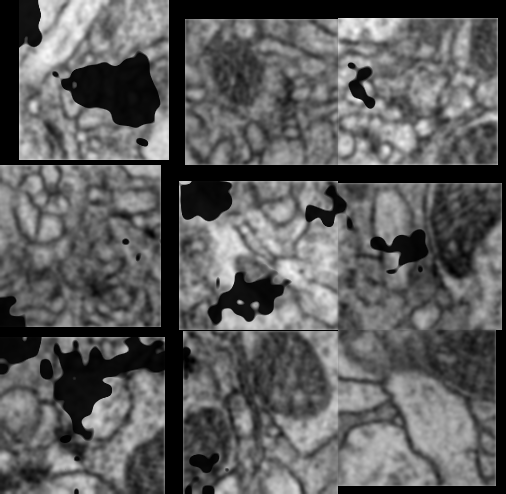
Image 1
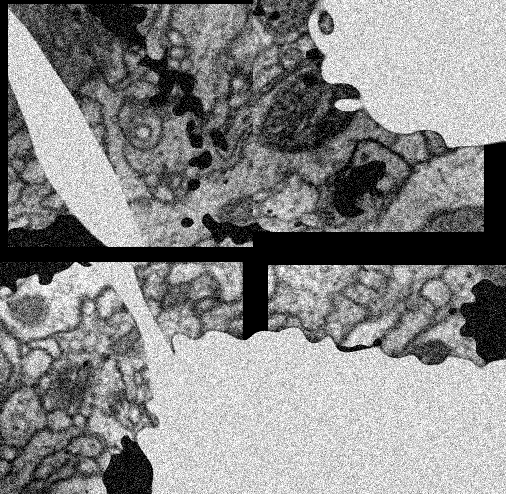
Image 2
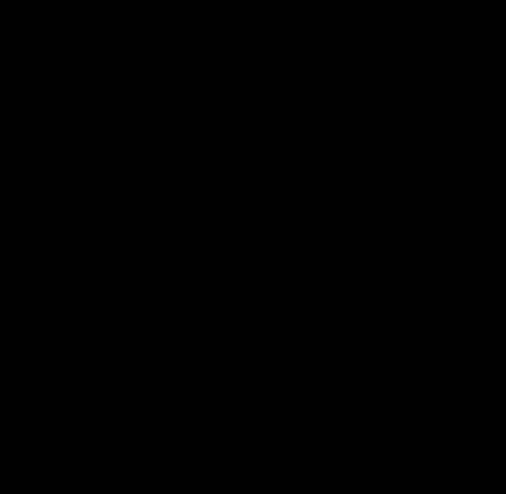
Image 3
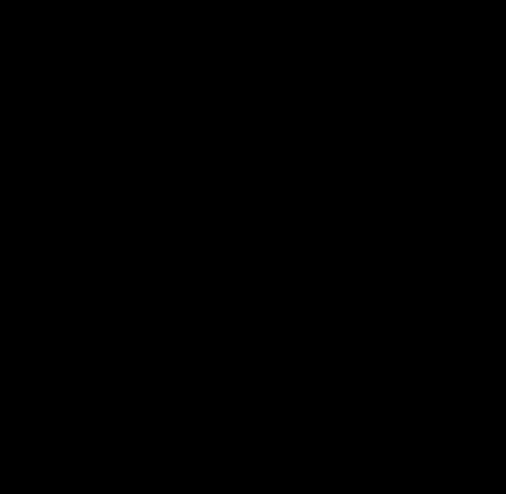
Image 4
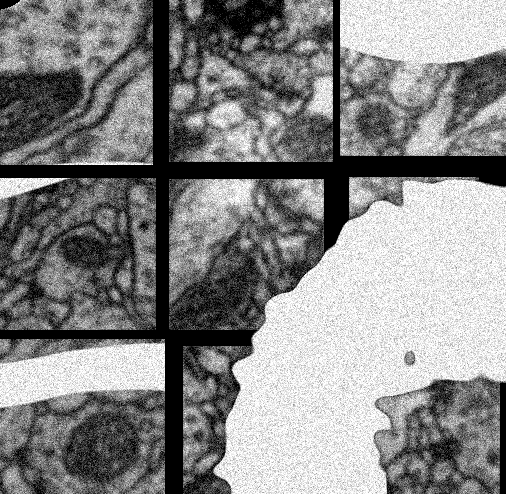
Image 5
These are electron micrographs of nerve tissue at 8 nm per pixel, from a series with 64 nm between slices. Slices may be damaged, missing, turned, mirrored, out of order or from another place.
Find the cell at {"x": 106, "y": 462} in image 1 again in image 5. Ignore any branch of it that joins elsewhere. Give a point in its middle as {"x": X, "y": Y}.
{"x": 80, "y": 258}

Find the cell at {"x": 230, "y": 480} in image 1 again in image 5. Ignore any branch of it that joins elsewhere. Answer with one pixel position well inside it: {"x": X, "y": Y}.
{"x": 105, "y": 217}

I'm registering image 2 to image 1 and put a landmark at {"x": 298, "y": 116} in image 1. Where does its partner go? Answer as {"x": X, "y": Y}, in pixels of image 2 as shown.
{"x": 141, "y": 390}

